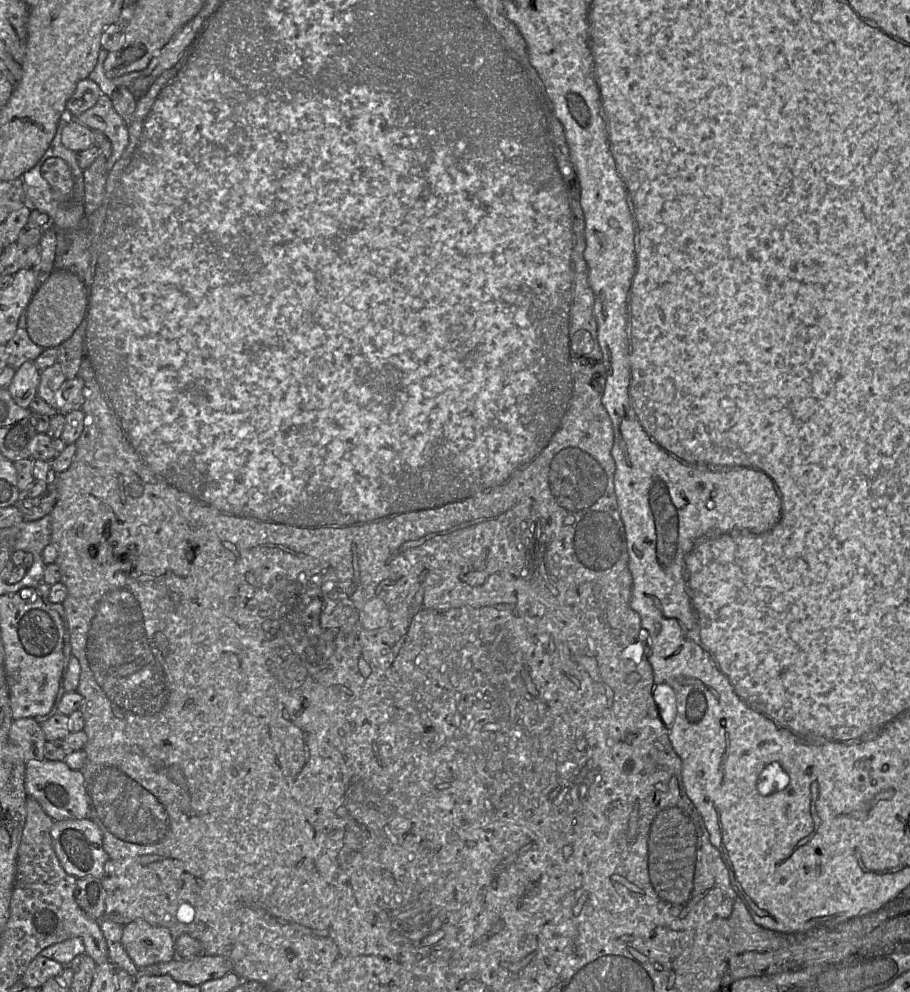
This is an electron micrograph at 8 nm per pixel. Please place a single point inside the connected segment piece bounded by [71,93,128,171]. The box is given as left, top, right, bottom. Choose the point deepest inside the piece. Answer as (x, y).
(103, 117)

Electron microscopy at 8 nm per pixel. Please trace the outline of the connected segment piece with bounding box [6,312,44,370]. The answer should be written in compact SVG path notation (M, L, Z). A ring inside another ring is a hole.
M26 312L21 314L17 330L7 342L6 348L8 366L14 370L18 370L27 361L35 361L44 351L44 348L35 344L28 335Z

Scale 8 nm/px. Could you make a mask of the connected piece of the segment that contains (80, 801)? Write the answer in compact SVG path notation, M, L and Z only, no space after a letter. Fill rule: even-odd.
M30 760L26 762L25 789L27 796L34 798L44 812L54 821L90 818L90 804L83 773L71 769L65 761Z

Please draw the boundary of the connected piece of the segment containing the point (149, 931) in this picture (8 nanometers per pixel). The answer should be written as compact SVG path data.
M144 920L123 926L123 947L138 969L173 961L176 957L174 942L168 929Z

